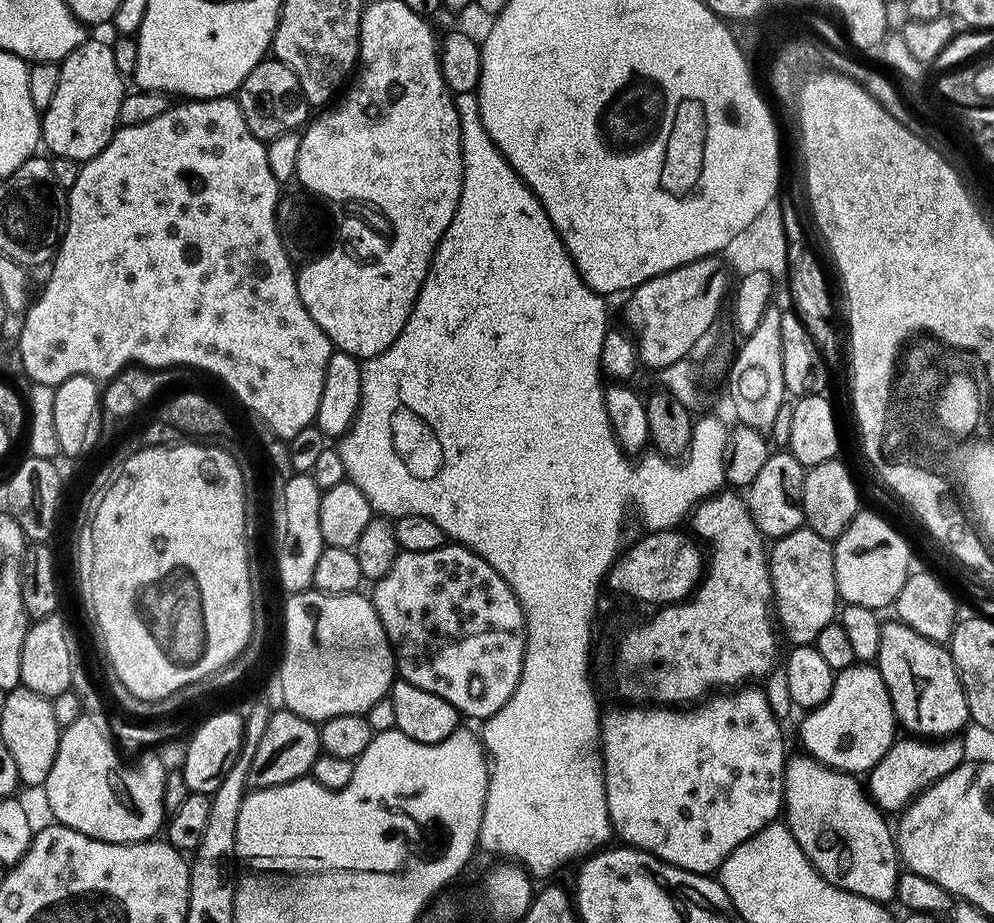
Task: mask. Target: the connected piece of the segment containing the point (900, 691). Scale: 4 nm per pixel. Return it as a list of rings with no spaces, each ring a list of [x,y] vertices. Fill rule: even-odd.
[[[899,622],[885,623],[881,630],[881,650],[875,663],[886,682],[886,698],[892,704],[891,715],[904,728],[964,728],[972,715],[968,699],[954,666],[951,651],[945,645],[922,638],[910,626]]]

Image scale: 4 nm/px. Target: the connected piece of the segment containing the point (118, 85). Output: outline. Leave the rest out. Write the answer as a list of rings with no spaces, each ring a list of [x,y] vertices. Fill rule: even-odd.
[[[92,38],[85,39],[81,48],[67,56],[59,69],[57,93],[42,116],[42,144],[52,151],[53,157],[87,162],[110,146],[121,127],[120,111],[124,108],[126,80],[118,74],[113,45]]]

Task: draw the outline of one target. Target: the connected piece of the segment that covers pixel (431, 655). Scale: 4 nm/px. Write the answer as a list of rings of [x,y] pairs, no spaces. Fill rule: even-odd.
[[[459,546],[434,550],[434,554],[401,552],[398,562],[394,562],[394,570],[390,570],[386,578],[379,580],[375,588],[374,594],[372,593],[372,601],[376,613],[379,614],[379,620],[384,629],[388,631],[388,641],[393,646],[397,669],[401,677],[410,681],[412,685],[418,686],[419,689],[445,698],[465,717],[473,716],[474,719],[480,720],[479,722],[487,722],[493,716],[497,716],[502,706],[506,706],[506,702],[510,702],[510,698],[518,690],[518,682],[524,669],[524,651],[528,648],[528,623],[524,620],[524,607],[520,605],[517,596],[510,590],[509,584],[498,574],[498,570],[491,568],[481,556],[476,556],[470,549]]]

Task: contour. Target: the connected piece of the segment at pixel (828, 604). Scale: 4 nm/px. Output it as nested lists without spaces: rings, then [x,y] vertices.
[[[810,527],[799,528],[794,534],[775,541],[770,548],[770,563],[772,566],[772,585],[776,591],[774,601],[778,611],[778,624],[796,646],[815,645],[818,634],[826,630],[826,626],[837,623],[838,613],[842,608],[838,582],[836,581],[836,550],[833,541],[822,538]]]

